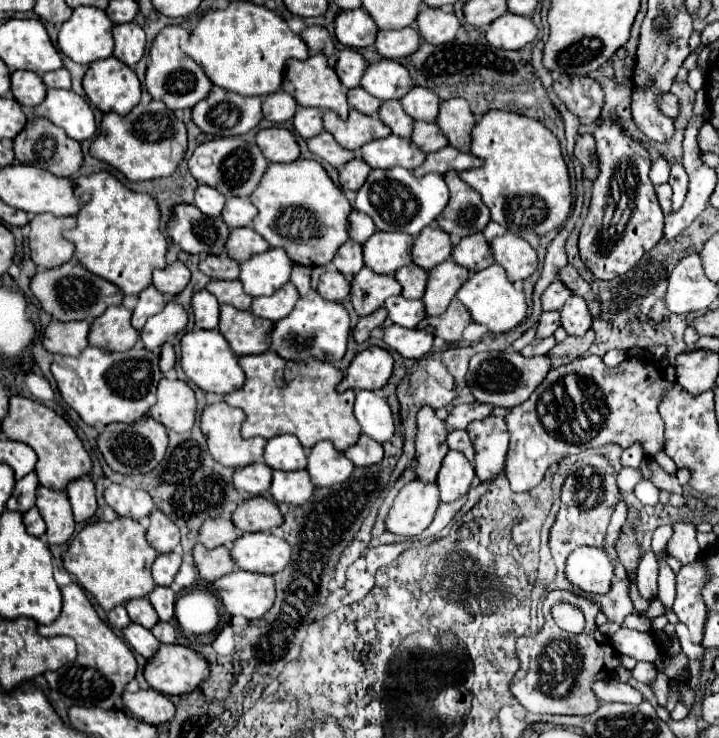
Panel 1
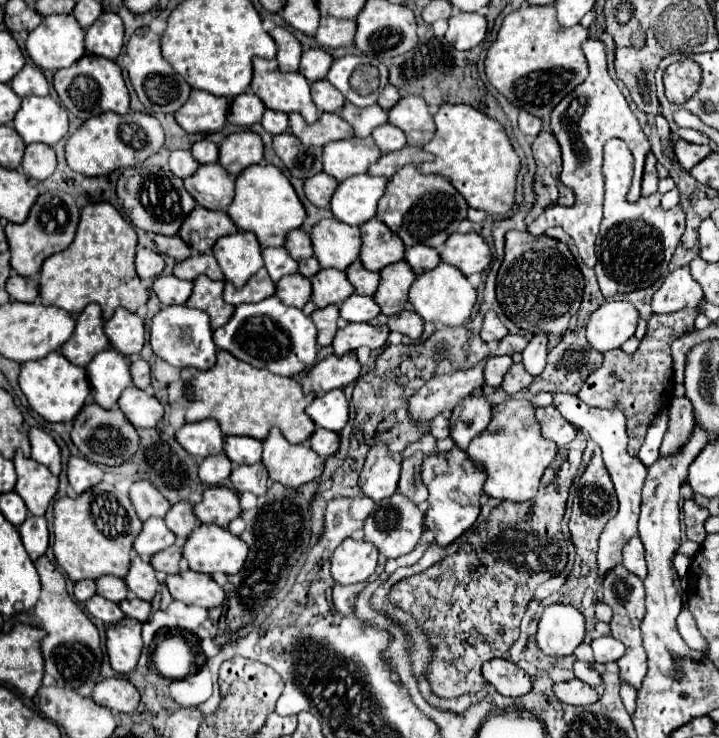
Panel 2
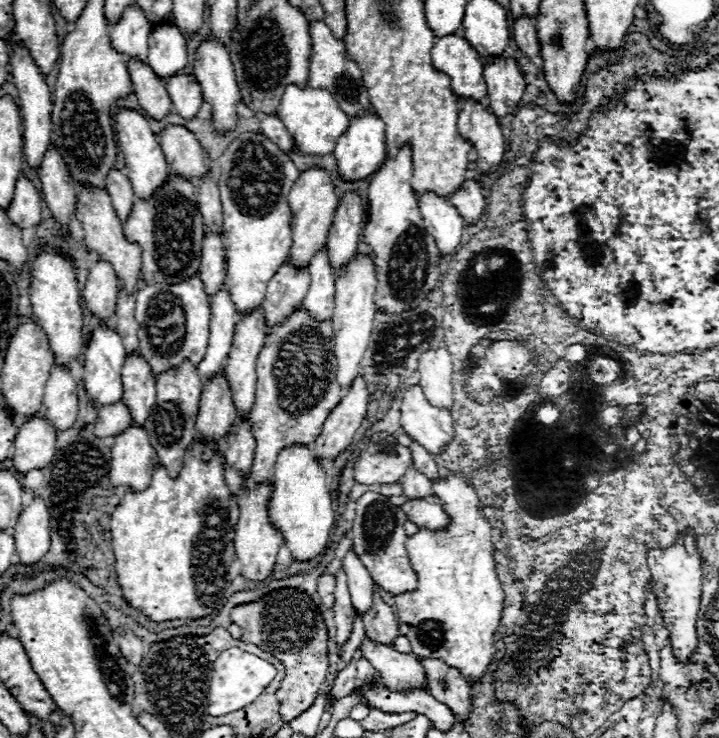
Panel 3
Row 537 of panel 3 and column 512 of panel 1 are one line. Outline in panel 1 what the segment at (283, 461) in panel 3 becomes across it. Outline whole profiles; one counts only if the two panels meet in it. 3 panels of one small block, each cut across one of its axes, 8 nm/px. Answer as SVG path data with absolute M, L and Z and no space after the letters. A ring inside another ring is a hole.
M492 264L474 276L468 278L468 282L458 290L456 298L470 310L474 322L484 324L490 332L502 334L508 330L514 330L528 314L528 304L522 290L516 290L514 284L508 280L506 270L498 264Z

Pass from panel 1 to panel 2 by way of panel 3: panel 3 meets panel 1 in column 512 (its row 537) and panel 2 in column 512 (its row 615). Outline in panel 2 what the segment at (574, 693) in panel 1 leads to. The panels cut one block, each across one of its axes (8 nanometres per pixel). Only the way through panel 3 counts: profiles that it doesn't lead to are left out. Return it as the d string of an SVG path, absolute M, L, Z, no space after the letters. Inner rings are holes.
M492 658L482 666L482 676L502 696L524 696L532 690L532 676L504 658Z

